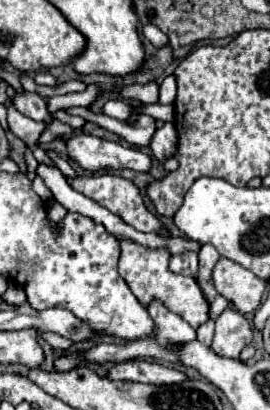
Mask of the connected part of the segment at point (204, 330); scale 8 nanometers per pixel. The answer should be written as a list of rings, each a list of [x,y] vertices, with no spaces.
[[[211,318],[197,328],[197,340],[203,342],[205,346],[211,344],[211,340],[213,340],[213,320]]]

